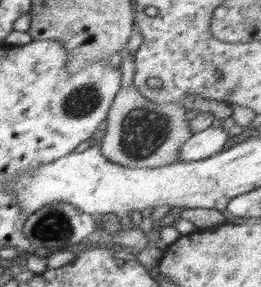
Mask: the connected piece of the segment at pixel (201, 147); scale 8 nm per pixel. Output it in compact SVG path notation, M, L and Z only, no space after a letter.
M218 122L211 127L193 134L181 147L178 159L183 161L199 160L221 152L230 135Z

